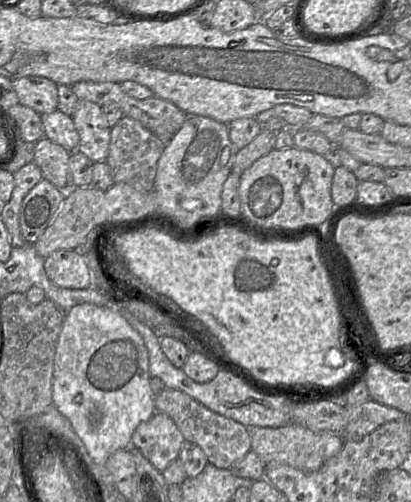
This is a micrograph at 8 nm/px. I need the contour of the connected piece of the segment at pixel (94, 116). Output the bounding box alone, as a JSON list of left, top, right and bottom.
[71,100,110,162]

